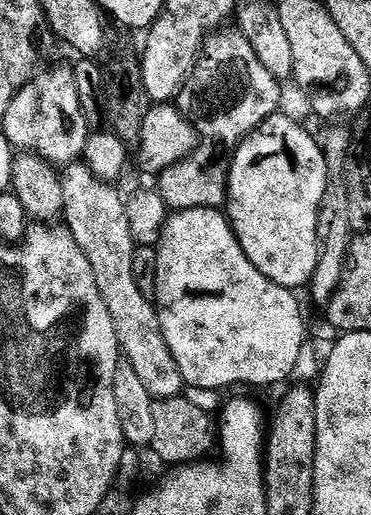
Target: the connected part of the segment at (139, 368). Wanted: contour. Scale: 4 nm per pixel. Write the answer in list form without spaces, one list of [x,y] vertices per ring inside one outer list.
[[[82,161],[66,164],[62,168],[61,178],[65,193],[62,218],[77,245],[81,245],[85,257],[89,257],[89,265],[93,265],[97,289],[101,289],[105,309],[109,309],[113,329],[117,329],[122,358],[133,365],[134,372],[153,400],[183,395],[185,384],[181,369],[177,369],[177,361],[173,361],[173,353],[169,353],[169,345],[165,345],[158,310],[148,292],[146,295],[139,288],[139,279],[135,276],[137,244],[130,235],[124,196],[119,196],[112,184],[96,177]]]

